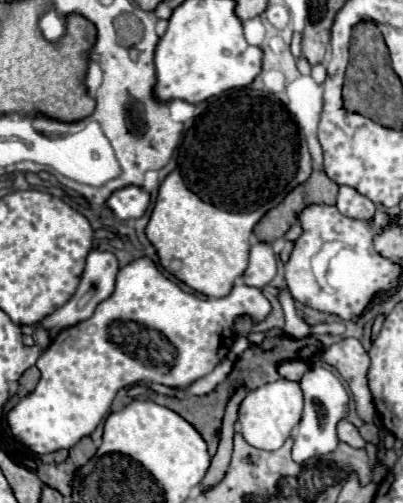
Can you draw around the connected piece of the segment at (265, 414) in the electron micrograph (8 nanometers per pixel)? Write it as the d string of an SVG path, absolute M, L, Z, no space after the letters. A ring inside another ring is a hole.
M279 378L245 396L245 400L239 406L239 424L241 424L239 432L253 448L277 450L283 446L295 424L301 420L301 410L303 410L303 392L299 382Z

